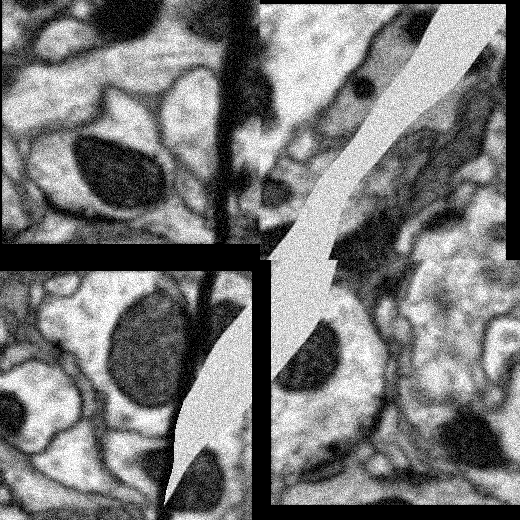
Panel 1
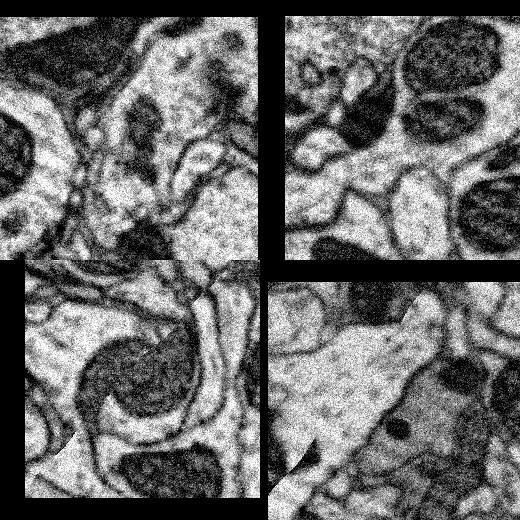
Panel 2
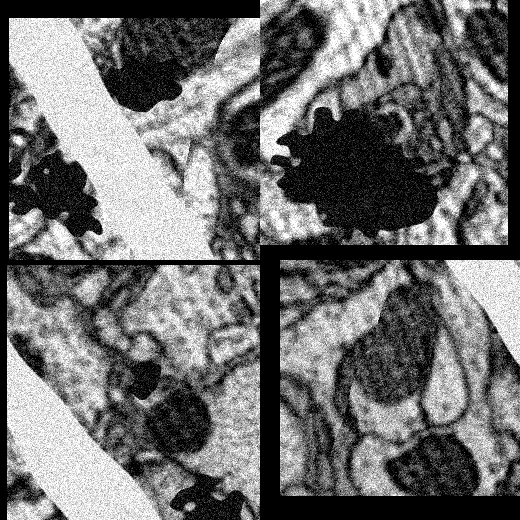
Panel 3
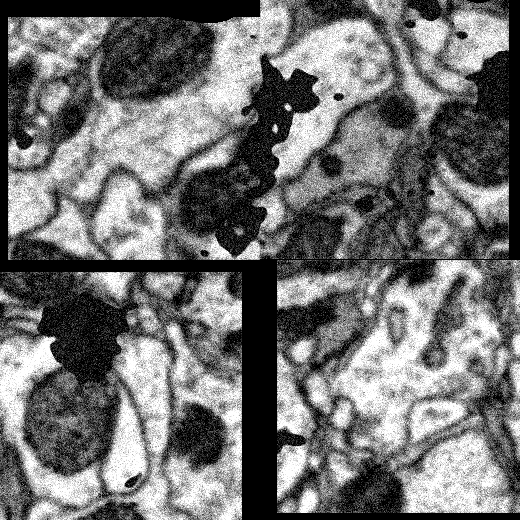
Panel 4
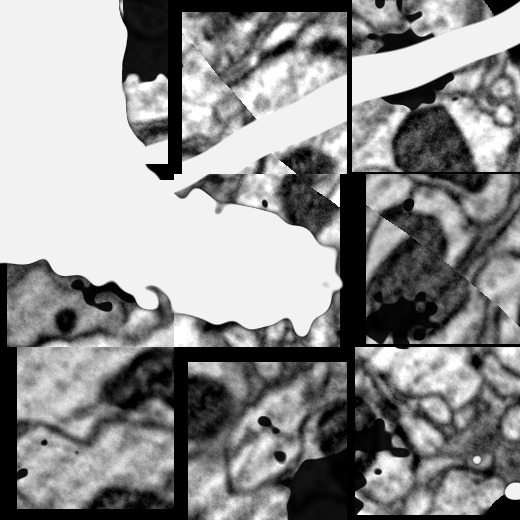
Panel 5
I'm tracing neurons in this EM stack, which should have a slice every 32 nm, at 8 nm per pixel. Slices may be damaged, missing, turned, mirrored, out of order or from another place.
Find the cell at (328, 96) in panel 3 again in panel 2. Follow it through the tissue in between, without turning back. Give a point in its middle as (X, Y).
(340, 486)

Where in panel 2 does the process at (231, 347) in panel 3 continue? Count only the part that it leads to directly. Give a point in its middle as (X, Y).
(204, 157)

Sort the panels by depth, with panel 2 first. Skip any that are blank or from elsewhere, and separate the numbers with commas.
2, 1, 5, 4, 3

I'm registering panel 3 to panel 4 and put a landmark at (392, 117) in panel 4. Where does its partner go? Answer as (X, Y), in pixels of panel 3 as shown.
(428, 21)

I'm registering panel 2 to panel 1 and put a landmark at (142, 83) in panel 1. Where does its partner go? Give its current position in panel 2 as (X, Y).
(374, 186)

